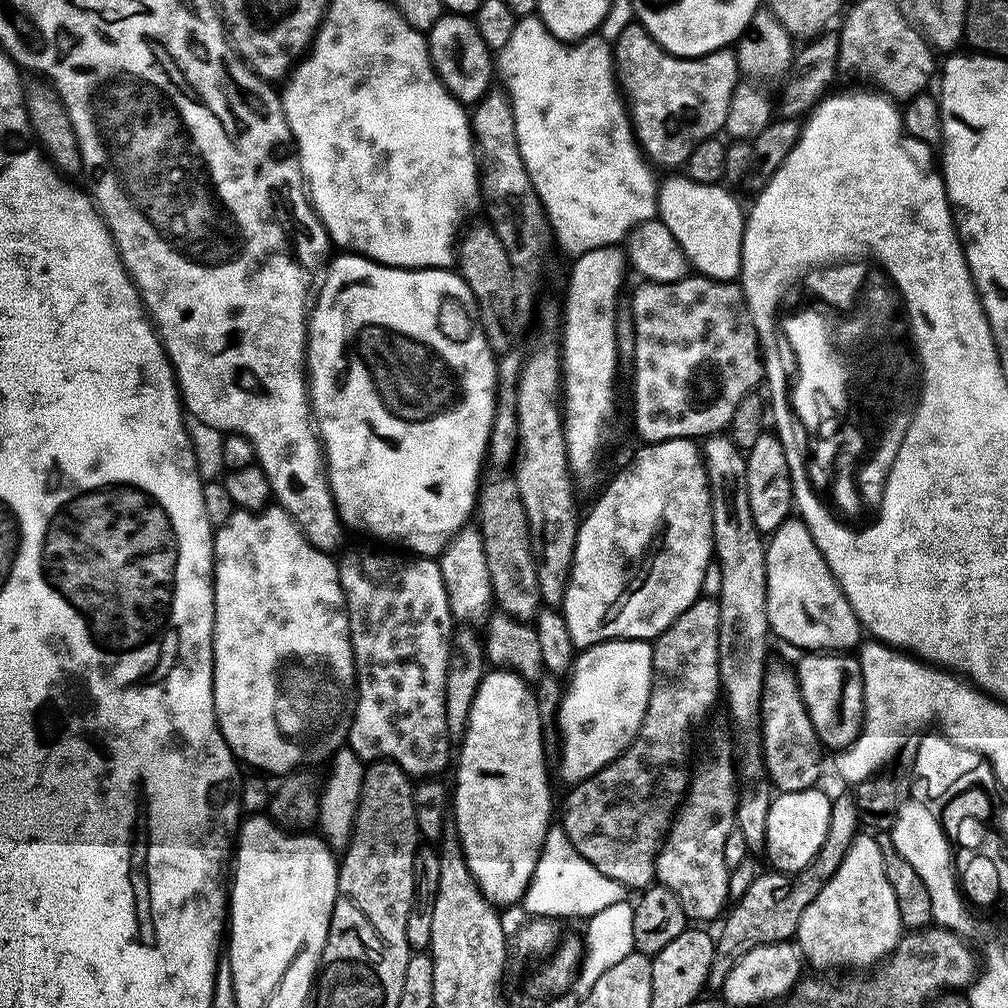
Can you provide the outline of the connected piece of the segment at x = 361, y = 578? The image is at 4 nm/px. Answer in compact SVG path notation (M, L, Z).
M356 548L346 553L344 561L341 559L338 564L358 673L358 695L351 713L352 728L348 731L347 743L361 761L391 762L407 772L409 777L432 778L448 764L450 737L446 730L446 670L450 645L454 640L454 621L439 563L427 556L400 552Z

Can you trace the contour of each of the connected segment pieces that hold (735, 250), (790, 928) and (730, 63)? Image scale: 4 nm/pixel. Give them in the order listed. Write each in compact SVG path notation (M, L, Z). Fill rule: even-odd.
M680 174L680 176L668 176L664 181L659 181L658 191L656 193L656 211L658 213L658 219L667 226L672 235L673 241L680 244L684 250L684 253L688 256L688 261L691 264L691 267L695 269L697 273L701 276L710 276L714 280L731 280L735 281L737 277L741 275L742 272L742 257L744 255L744 226L746 223L746 212L745 209L740 209L740 204L731 196L730 193L724 189L724 186L720 184L699 184L694 182L686 174Z
M855 795L835 797L832 800L826 838L822 842L818 854L814 854L810 863L791 877L792 885L788 889L776 888L773 892L760 896L761 885L755 883L750 886L750 890L746 890L743 898L731 905L732 913L728 917L726 917L727 915L723 917L725 920L724 925L720 928L720 937L717 935L714 940L716 957L712 960L712 969L708 975L707 987L709 989L723 989L724 980L728 977L732 967L736 965L736 961L741 960L750 950L763 944L788 942L795 937L796 924L800 921L800 916L806 910L806 906L810 906L810 902L819 894L822 886L826 886L826 882L830 882L834 870L838 870L838 866L842 866L842 858L846 858L846 850L850 850L850 846L861 828L860 811L856 805Z
M631 23L614 39L614 67L619 87L630 105L630 119L641 149L657 161L664 152L672 152L672 148L688 148L688 144L715 137L723 129L730 110L730 98L738 86L735 51L723 47L705 56L673 56L645 30L643 24Z

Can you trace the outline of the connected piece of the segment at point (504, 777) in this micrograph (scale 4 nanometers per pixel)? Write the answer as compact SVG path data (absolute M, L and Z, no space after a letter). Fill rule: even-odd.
M492 670L485 675L484 681L478 686L478 694L474 698L474 706L470 710L468 729L464 731L464 739L460 748L460 769L456 772L456 792L454 788L454 804L456 800L456 825L454 831L460 838L460 849L464 852L464 861L468 864L468 870L474 882L480 888L484 899L493 906L500 904L519 905L524 899L524 891L528 889L528 883L536 869L536 863L540 857L540 849L544 847L544 838L548 834L550 821L548 815L552 812L552 800L548 797L548 772L544 769L544 736L540 733L542 721L537 701L531 687L513 672Z

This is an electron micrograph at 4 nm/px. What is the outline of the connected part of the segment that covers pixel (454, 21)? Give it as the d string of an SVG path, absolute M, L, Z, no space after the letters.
M445 14L427 33L426 39L432 67L448 91L465 105L475 105L489 91L488 83L494 80L494 56L480 37L475 19L472 16Z

